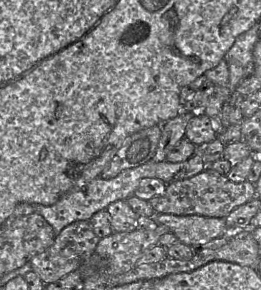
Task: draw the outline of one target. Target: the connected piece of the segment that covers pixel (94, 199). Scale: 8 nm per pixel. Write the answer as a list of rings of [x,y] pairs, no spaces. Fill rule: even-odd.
[[[150,160],[135,168],[126,169],[111,179],[102,179],[101,177],[98,177],[89,182],[80,183],[65,193],[51,206],[44,206],[41,204],[32,204],[32,206],[36,212],[50,224],[55,234],[58,234],[69,224],[76,221],[90,220],[95,213],[105,210],[111,203],[119,200],[126,200],[130,196],[133,196],[135,190],[143,179],[157,178],[166,184],[170,183],[173,181],[174,176],[179,173],[185,165],[186,161],[169,163],[166,160],[160,162]]]

